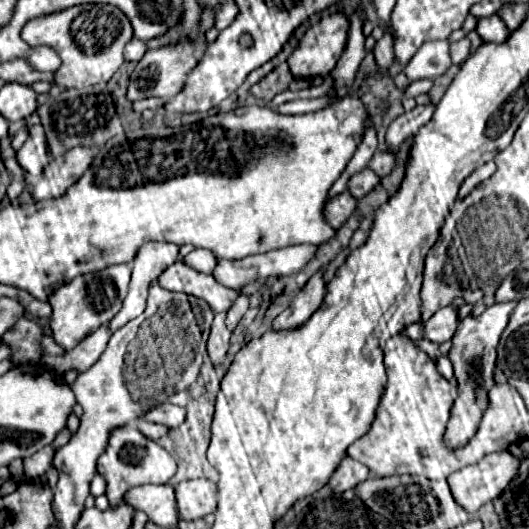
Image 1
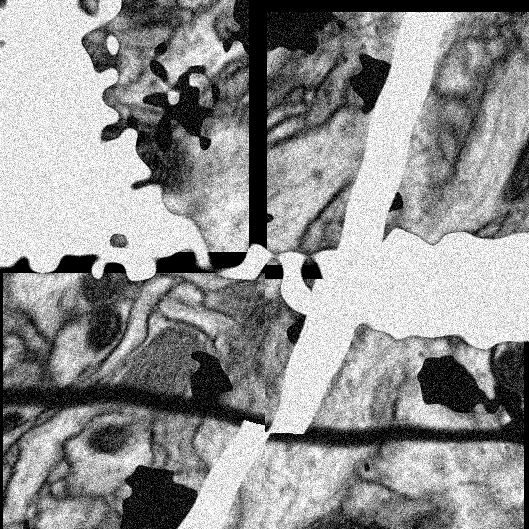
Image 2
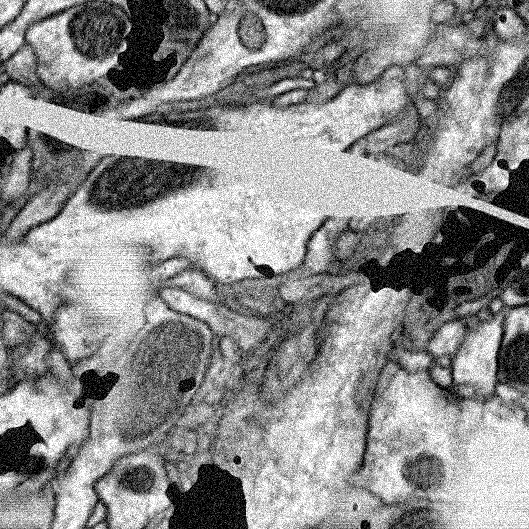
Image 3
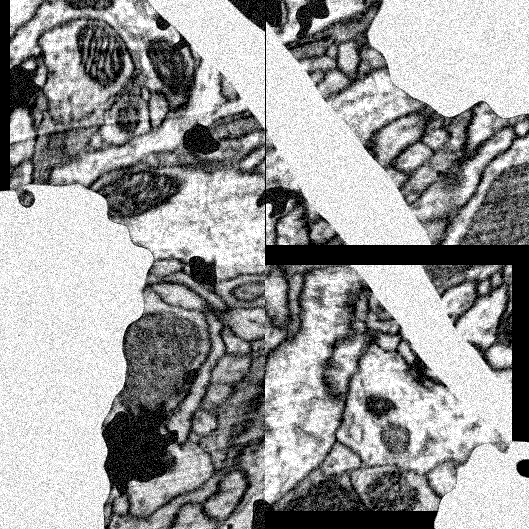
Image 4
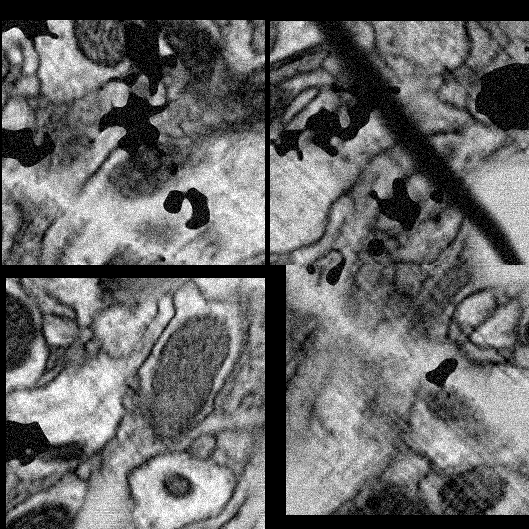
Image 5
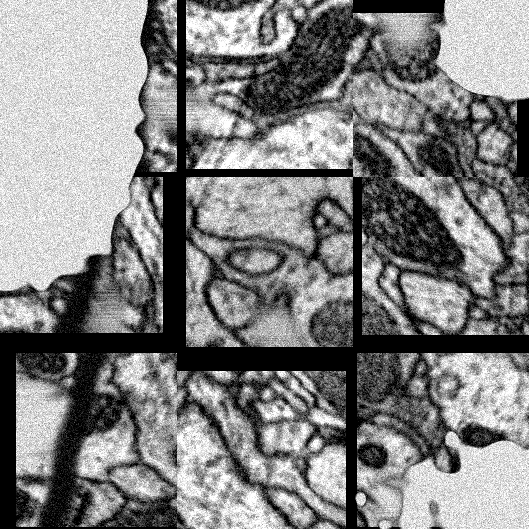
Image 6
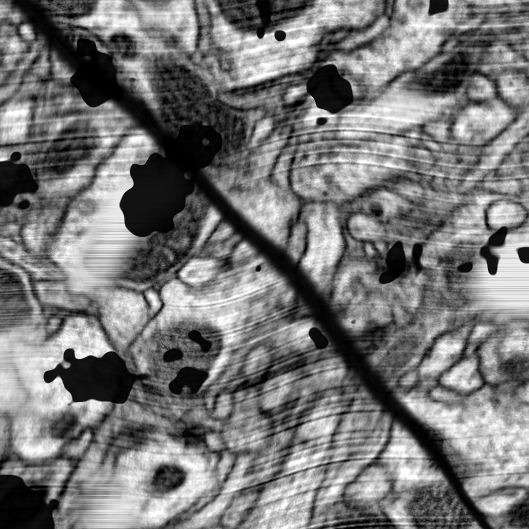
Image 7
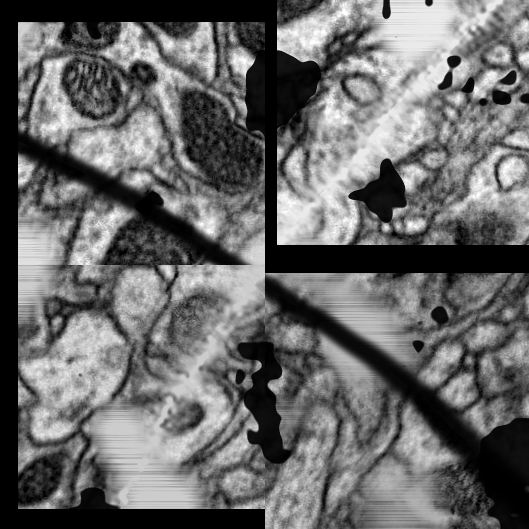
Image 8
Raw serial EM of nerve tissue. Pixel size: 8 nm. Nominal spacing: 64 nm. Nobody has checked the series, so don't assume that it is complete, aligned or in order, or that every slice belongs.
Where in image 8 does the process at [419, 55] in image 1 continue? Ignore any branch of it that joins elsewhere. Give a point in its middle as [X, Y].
[505, 57]

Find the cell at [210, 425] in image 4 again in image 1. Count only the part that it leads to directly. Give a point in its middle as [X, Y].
[169, 415]

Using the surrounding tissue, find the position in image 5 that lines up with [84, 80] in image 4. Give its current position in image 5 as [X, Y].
[84, 63]

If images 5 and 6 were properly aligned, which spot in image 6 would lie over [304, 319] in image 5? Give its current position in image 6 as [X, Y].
[247, 327]

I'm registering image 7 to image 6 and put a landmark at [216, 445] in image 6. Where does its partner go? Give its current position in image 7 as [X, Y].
[303, 422]

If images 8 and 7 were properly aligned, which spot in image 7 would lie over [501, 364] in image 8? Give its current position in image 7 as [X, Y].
[501, 357]

